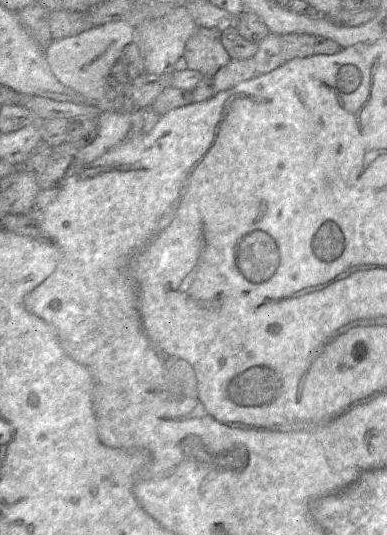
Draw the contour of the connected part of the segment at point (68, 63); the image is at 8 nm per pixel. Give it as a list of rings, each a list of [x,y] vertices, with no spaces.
[[[126,21],[110,22],[62,39],[52,40],[45,49],[46,61],[59,82],[81,94],[90,104],[99,104],[109,89],[107,75],[124,48],[135,41],[136,29]]]

